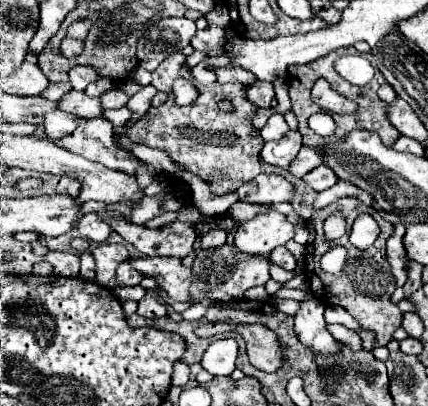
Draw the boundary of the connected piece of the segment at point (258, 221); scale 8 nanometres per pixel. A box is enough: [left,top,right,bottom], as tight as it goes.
[235,211,293,257]

